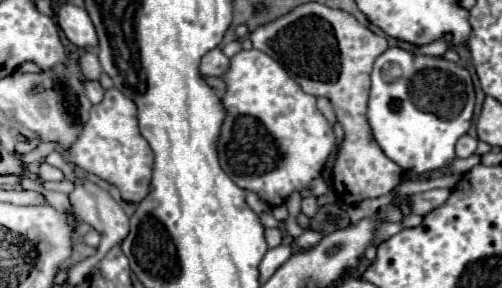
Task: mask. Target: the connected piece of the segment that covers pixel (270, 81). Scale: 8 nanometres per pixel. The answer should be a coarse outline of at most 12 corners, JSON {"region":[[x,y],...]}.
{"region":[[263,51],[231,57],[221,167],[273,207],[335,133]]}

